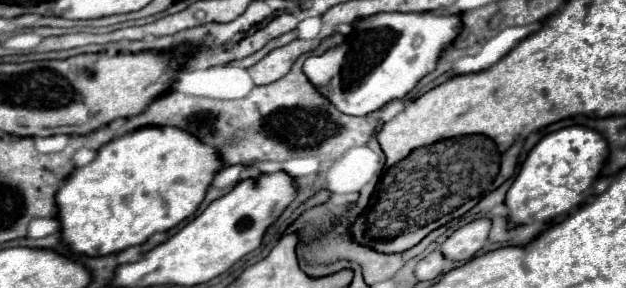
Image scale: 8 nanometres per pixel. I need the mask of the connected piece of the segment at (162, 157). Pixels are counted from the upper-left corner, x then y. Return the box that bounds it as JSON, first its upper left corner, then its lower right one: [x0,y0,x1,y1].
[56,127,224,255]

